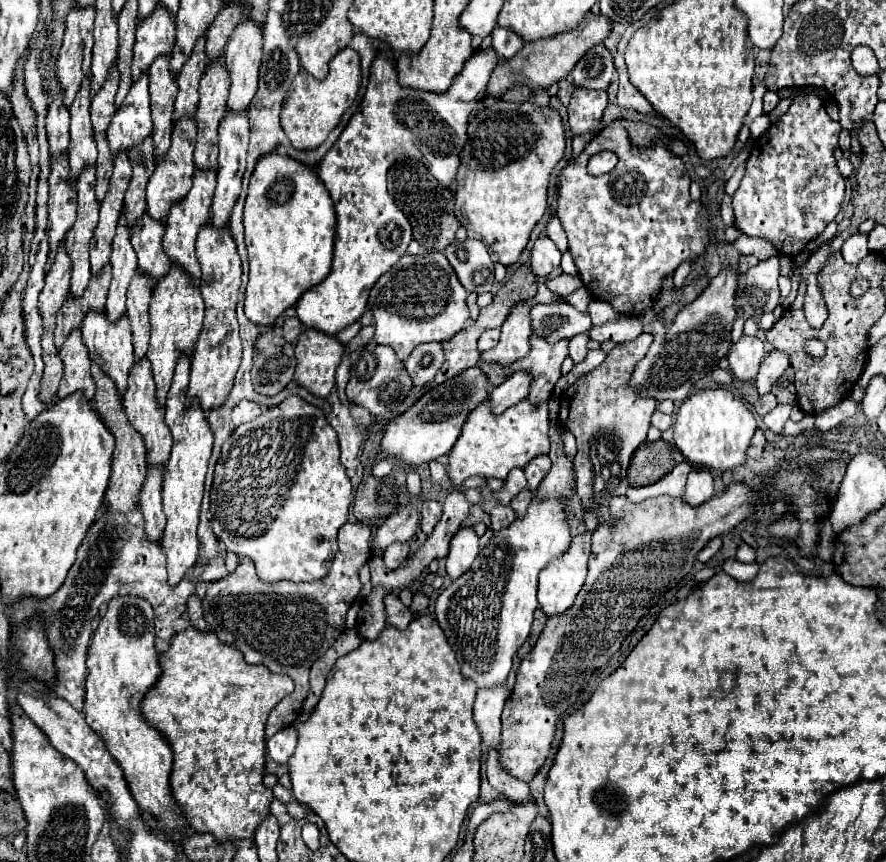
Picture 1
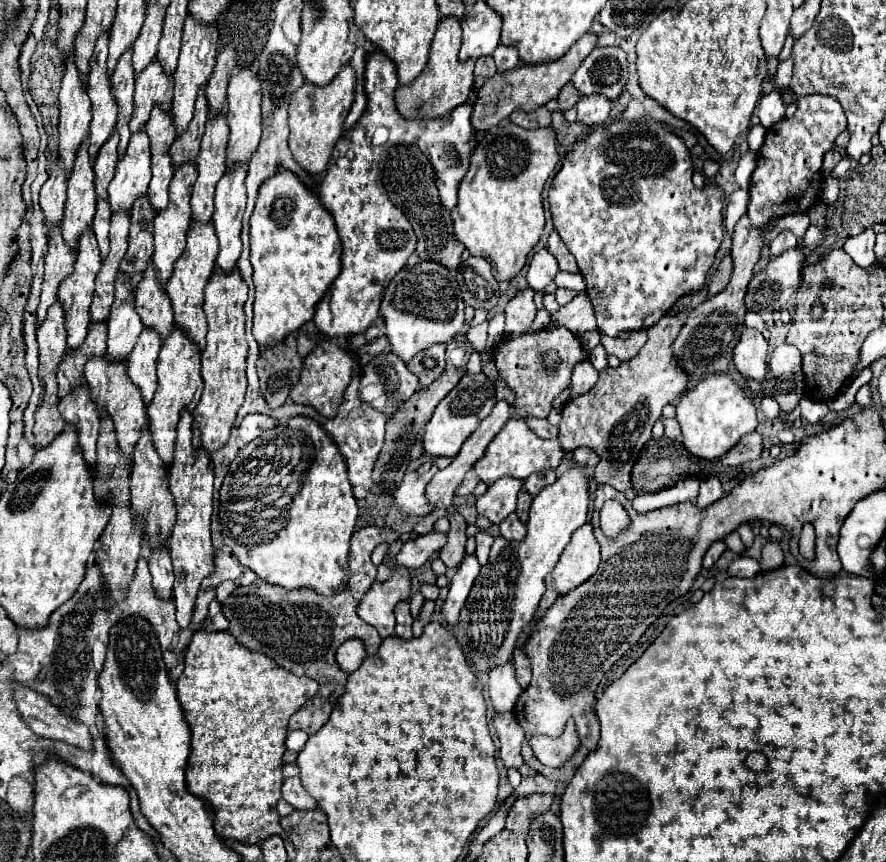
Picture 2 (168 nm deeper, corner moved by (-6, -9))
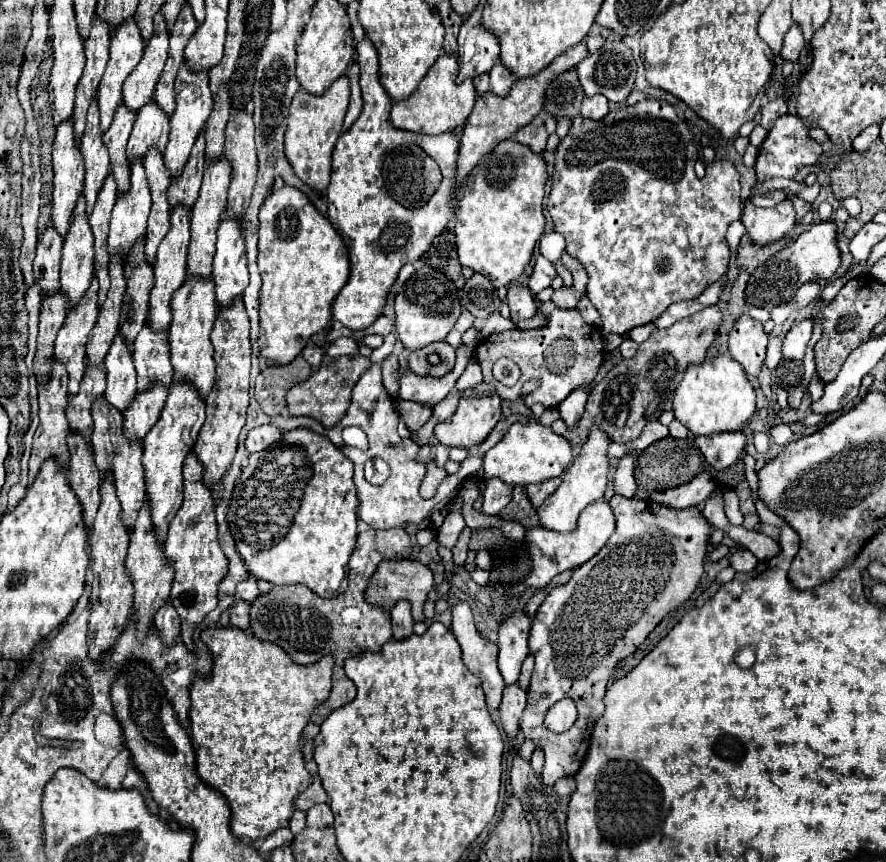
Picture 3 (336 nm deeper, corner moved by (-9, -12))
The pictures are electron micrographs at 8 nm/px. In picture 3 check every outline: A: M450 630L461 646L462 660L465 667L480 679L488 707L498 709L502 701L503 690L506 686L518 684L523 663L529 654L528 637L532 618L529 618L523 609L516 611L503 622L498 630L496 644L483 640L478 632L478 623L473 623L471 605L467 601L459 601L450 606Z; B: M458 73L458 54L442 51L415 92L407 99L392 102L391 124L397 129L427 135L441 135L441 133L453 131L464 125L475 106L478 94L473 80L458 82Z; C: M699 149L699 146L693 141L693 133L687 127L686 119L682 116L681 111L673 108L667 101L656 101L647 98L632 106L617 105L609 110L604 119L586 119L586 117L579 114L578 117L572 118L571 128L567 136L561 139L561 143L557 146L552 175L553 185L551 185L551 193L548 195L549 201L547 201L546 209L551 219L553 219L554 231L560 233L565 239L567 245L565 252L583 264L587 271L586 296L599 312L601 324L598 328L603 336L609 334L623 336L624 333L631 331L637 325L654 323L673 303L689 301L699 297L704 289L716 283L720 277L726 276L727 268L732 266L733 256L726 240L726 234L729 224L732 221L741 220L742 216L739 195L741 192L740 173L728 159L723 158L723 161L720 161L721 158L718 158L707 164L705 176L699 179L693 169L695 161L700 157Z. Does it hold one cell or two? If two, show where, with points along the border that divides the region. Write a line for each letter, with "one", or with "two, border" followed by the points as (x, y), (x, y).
A: two, border (496, 644), (497, 668), (506, 685)
B: one
C: one

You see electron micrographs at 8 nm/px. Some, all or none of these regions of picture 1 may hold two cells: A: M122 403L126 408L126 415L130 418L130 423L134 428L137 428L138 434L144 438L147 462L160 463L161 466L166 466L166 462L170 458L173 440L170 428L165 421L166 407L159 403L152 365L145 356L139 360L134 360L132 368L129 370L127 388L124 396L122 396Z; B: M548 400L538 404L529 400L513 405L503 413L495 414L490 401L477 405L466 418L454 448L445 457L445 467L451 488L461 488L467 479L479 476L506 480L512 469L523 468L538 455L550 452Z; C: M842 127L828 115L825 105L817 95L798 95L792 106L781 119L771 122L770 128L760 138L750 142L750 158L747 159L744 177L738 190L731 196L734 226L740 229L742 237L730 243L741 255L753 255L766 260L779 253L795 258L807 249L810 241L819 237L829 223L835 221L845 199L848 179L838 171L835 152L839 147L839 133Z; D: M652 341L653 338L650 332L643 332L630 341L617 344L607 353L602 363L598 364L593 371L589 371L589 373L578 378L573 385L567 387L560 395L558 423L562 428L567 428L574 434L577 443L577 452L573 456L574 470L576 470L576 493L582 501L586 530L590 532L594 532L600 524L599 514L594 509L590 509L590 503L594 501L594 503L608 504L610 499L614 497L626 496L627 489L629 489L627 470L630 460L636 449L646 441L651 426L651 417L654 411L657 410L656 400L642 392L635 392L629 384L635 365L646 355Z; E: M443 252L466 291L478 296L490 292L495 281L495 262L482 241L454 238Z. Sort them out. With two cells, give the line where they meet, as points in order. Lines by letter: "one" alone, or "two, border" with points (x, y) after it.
A: one
B: one
C: two, border (743, 235), (758, 236), (765, 239), (777, 253)
D: one
E: one

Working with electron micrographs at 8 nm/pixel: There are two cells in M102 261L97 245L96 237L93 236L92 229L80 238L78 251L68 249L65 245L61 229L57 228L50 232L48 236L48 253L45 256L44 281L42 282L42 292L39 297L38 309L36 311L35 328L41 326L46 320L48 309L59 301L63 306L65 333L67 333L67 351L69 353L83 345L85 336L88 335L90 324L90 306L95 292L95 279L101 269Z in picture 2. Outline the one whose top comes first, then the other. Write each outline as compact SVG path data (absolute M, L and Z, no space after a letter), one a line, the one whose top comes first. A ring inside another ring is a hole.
M60 228L50 232L48 253L45 256L44 281L36 311L36 329L46 320L48 309L56 303L61 282L72 274L76 253L77 251L70 250L68 245L65 245Z
M92 229L86 231L86 234L80 238L79 248L75 255L72 274L61 282L57 301L63 306L65 333L67 333L67 351L69 353L80 348L83 345L85 336L88 335L90 324L90 306L95 292L95 279L98 271L101 269L102 261L97 245L96 237L93 236Z

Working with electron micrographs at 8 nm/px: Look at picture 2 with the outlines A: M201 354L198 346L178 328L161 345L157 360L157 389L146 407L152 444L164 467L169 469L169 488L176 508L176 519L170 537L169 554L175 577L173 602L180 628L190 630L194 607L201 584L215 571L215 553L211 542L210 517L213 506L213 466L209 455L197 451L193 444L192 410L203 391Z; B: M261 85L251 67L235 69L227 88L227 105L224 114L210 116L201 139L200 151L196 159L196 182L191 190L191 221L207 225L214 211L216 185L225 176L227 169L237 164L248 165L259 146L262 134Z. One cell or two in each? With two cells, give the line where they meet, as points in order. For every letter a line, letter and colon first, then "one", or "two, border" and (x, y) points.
A: two, border (190, 413), (183, 410), (179, 415), (179, 420), (176, 424), (173, 461), (169, 468)
B: two, border (224, 114), (229, 130), (225, 150), (225, 165), (227, 168)

